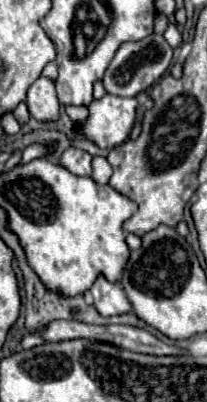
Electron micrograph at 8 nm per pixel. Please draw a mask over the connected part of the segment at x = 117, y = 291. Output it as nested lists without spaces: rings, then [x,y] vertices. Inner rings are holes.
[[[98,277],[96,283],[90,289],[94,297],[94,307],[102,317],[112,315],[124,315],[132,311],[132,305],[124,293],[124,289],[118,283],[110,283],[104,277]]]

